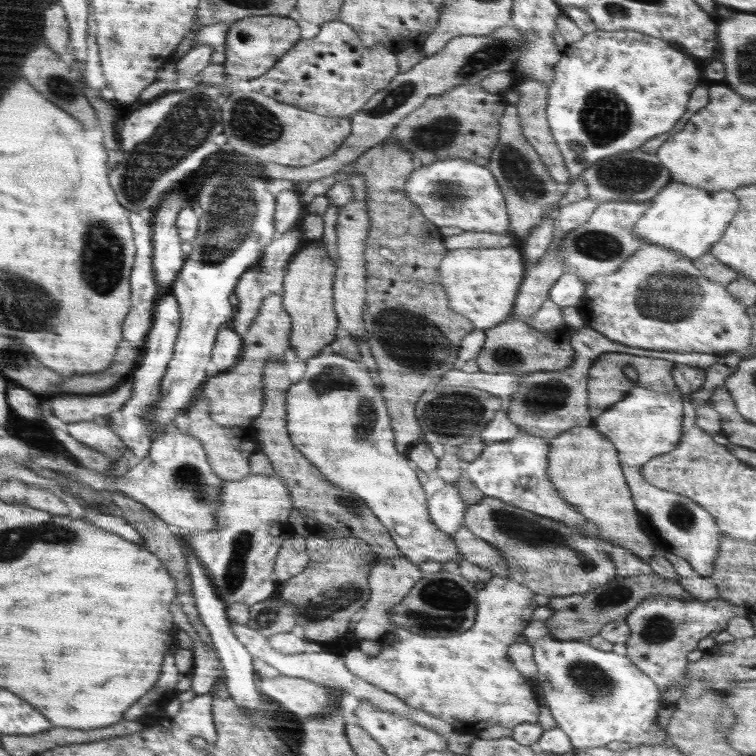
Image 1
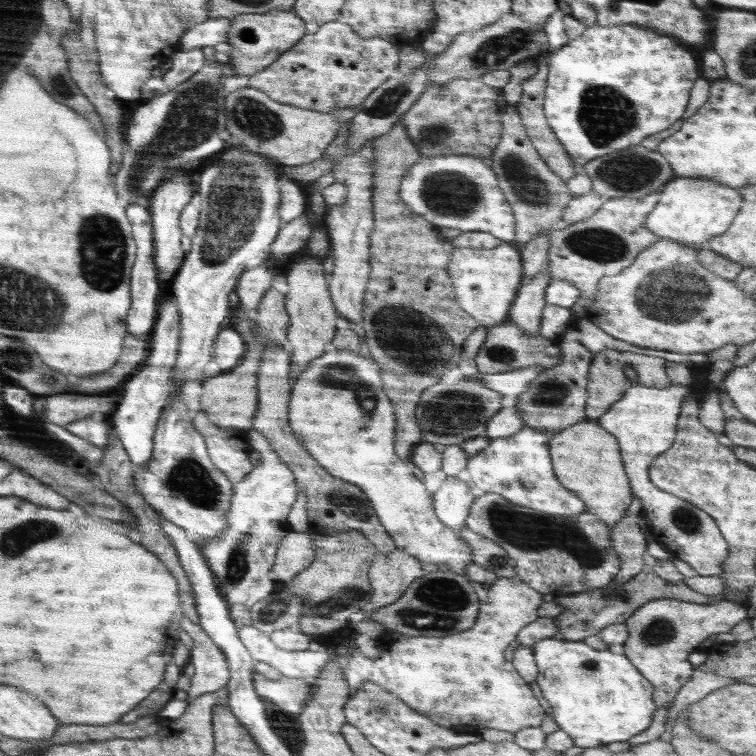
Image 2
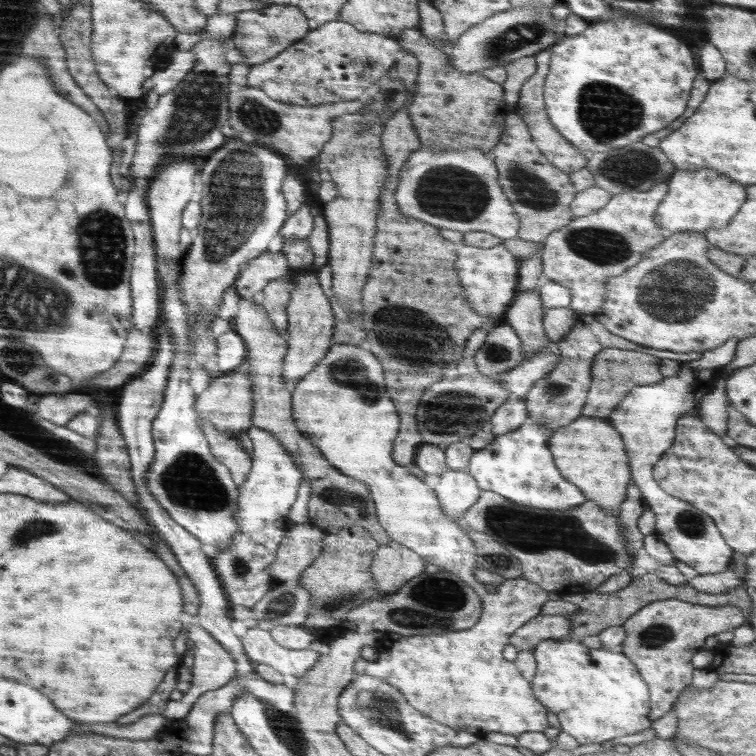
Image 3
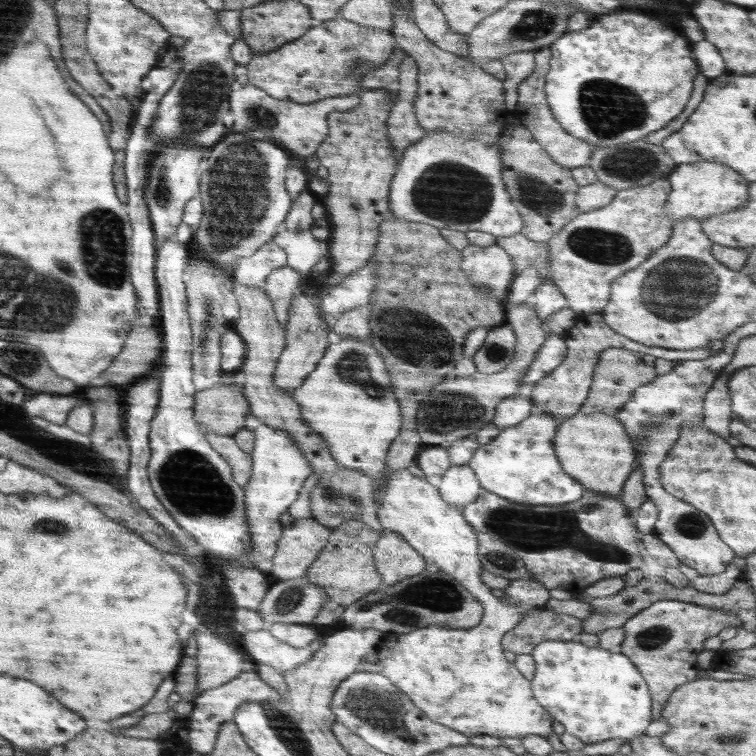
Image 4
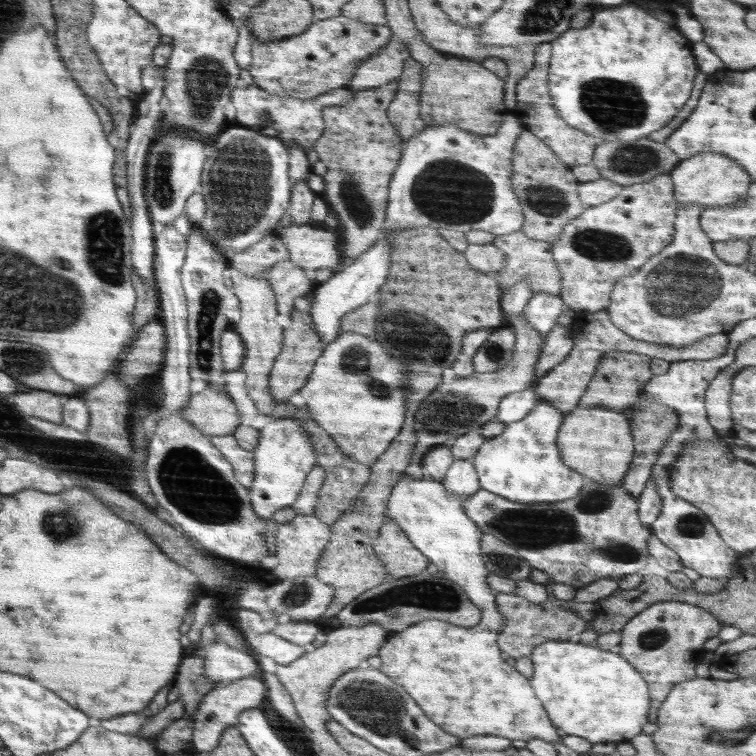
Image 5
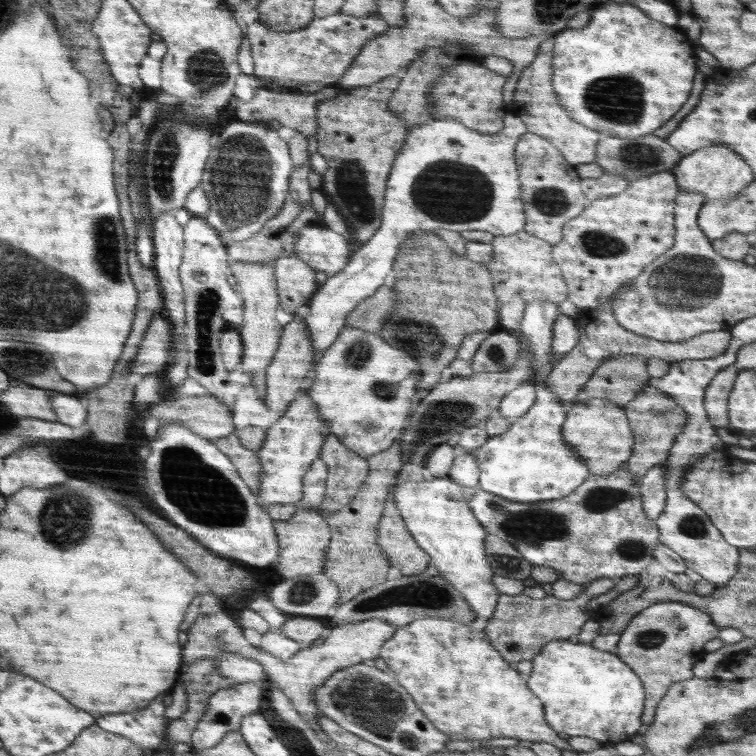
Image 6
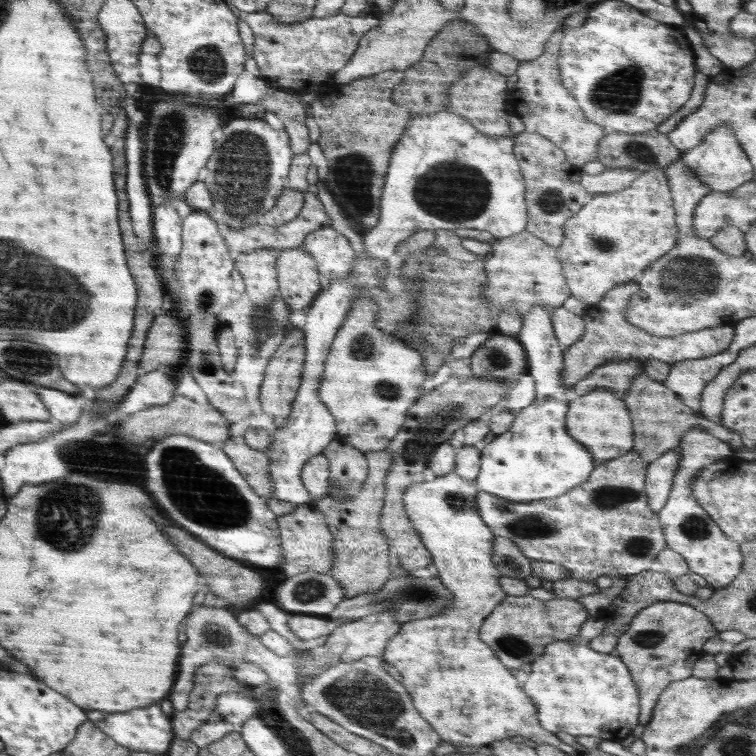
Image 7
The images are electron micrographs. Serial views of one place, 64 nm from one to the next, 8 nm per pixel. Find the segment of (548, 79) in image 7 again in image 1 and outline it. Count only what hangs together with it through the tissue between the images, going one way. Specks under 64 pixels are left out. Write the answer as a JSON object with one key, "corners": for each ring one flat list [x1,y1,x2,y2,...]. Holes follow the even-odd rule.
{"corners":[[536,80,520,82,520,100,515,104,522,134,539,154,542,164,558,183,568,182,568,168,552,136,546,114,547,89]]}

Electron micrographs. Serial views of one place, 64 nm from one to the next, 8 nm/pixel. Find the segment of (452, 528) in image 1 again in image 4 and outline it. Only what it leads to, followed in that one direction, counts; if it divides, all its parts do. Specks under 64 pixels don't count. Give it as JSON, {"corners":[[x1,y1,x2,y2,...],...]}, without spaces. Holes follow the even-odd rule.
{"corners":[[468,464,451,466,444,472,437,488,446,504,460,510,472,504,476,496,480,496,480,492,483,491,476,474]]}

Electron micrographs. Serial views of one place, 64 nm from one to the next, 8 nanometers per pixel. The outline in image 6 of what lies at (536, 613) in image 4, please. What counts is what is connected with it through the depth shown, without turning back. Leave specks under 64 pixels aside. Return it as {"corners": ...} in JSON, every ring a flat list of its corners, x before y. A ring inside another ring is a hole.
{"corners":[[616,579,593,580,584,587,576,598,562,600,555,596,535,599,520,593,519,595,501,594,494,610,494,616,486,624,486,638,492,640,492,646,508,662,531,661,540,649,550,641,574,639,582,630,584,623,591,619,587,615,587,602,606,594,617,584]]}

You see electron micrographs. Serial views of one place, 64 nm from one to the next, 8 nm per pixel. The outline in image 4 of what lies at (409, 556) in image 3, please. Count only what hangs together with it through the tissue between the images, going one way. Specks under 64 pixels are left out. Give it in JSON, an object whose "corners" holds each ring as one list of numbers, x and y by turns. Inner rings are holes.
{"corners":[[384,529,373,552,376,572,382,578,382,586,394,586,398,582,424,571,428,563,424,556,411,548,396,532]]}

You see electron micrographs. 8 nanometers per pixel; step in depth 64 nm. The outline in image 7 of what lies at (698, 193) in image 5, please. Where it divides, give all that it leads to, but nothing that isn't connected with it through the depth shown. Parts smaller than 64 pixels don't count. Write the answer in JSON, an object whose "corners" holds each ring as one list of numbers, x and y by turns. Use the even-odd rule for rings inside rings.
{"corners":[[728,124,716,126,712,132,708,132,704,136,704,140,698,146,683,152,680,160,682,160,685,168,692,172,692,176,694,178,698,176,698,180,710,192,737,193,743,186,750,185,754,178,753,166]]}

